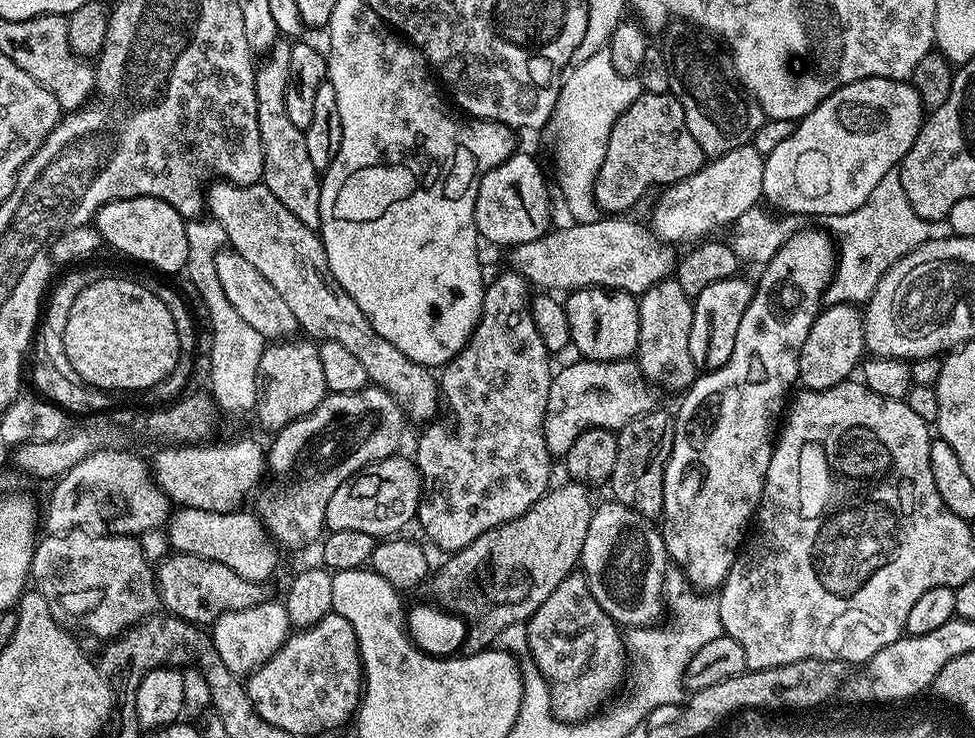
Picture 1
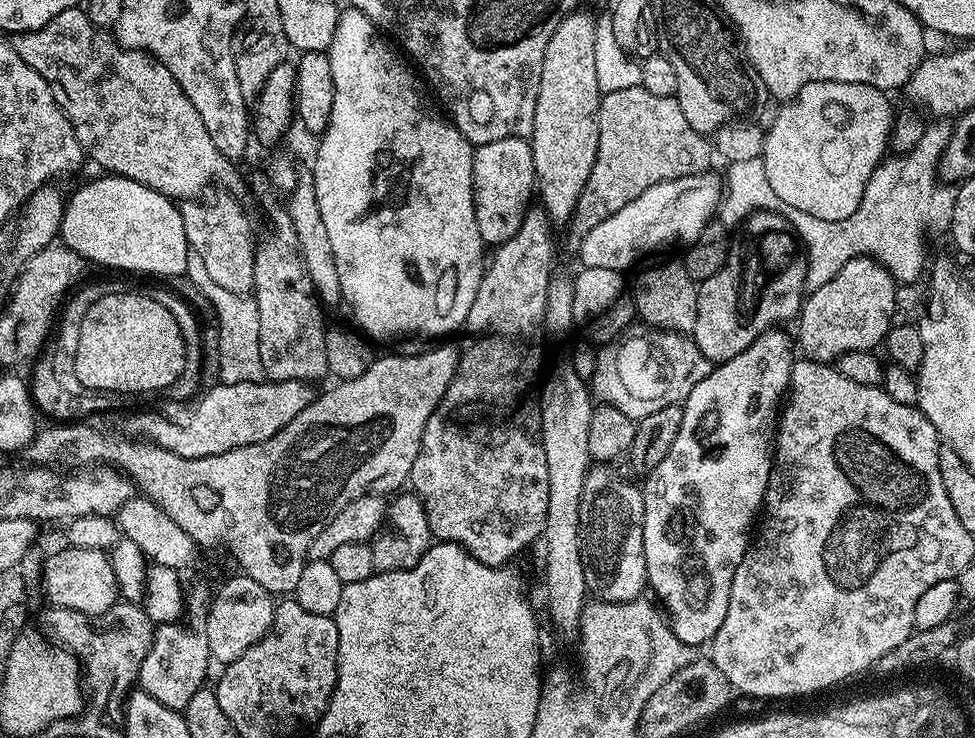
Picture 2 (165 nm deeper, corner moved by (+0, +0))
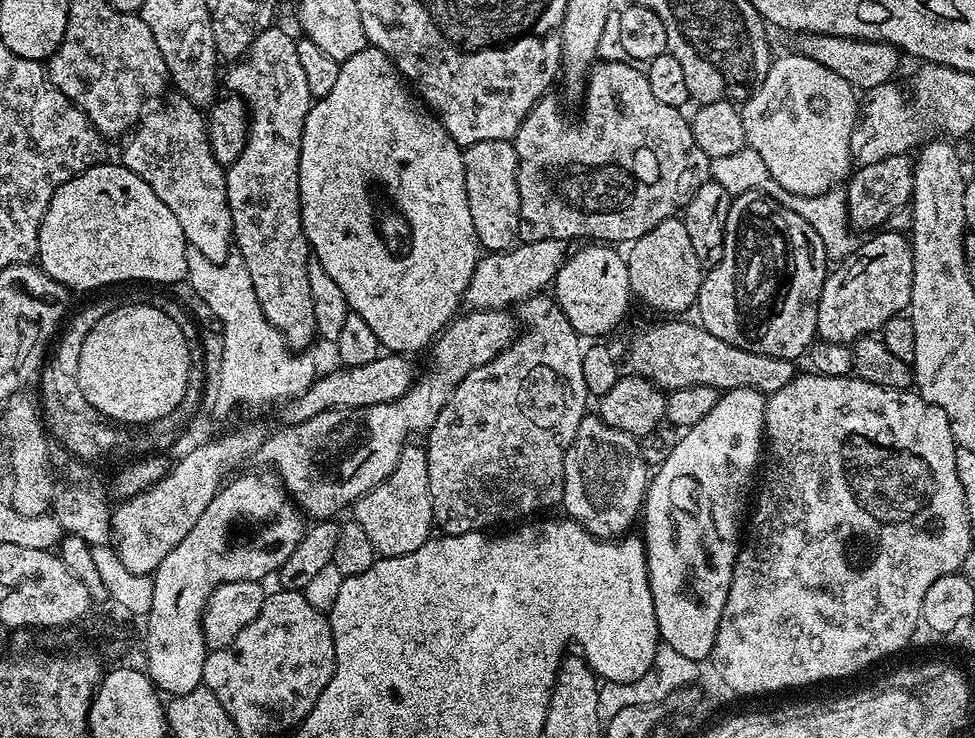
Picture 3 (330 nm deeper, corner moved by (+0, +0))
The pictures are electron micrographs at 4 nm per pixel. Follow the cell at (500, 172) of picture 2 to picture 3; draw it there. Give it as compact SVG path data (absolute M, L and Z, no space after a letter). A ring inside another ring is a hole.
M491 140L467 145L464 153L466 202L470 202L470 218L481 249L506 252L520 235L520 199L518 198L518 158L512 140Z

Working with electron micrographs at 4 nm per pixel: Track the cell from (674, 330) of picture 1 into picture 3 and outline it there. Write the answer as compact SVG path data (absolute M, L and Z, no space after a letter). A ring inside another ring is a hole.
M679 215L666 218L654 226L642 238L631 241L629 252L626 252L628 273L630 274L630 290L637 301L642 300L658 312L664 314L684 314L687 308L695 305L706 271L704 265L698 262L698 254L694 254L694 245L690 242L690 234L686 234L686 226Z

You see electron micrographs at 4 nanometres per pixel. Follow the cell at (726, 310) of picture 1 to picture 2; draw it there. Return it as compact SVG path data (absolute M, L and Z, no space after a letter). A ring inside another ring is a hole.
M755 212L744 219L742 225L743 231L748 231L745 236L740 236L731 241L728 245L728 257L722 266L722 270L718 270L718 274L714 274L710 278L699 281L696 293L698 294L698 318L694 322L694 330L690 334L692 339L696 341L698 350L702 350L702 354L706 354L706 358L710 358L713 365L723 364L725 360L734 358L738 354L742 354L742 350L749 348L754 341L767 332L770 328L784 326L787 320L795 321L800 315L800 305L806 295L804 283L806 282L806 266L808 265L808 257L804 254L803 247L798 246L796 233L789 230L786 218L782 218L773 212Z

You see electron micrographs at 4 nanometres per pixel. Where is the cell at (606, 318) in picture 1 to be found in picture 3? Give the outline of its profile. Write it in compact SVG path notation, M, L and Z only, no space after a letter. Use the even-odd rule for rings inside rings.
M588 242L581 252L573 251L558 270L554 281L554 299L562 314L584 338L604 338L624 320L628 303L634 297L630 290L628 261L615 247L604 242ZM585 247L585 248L584 248ZM616 251L616 252L615 252ZM592 336L592 337L588 337Z

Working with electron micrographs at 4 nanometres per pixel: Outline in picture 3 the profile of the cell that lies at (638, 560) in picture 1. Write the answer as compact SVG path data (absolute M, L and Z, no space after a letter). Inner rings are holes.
M586 414L578 426L578 434L566 450L564 463L564 503L563 511L571 519L580 523L591 536L597 538L620 538L629 531L632 523L637 523L638 515L644 507L644 496L648 493L650 467L640 453L640 441L637 437L616 430L599 414Z

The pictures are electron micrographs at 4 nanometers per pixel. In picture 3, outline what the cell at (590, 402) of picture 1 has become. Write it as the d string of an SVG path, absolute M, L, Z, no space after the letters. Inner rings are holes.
M668 318L665 324L652 324L644 328L632 340L628 348L631 371L645 376L659 388L668 392L682 386L710 386L717 390L729 388L753 388L756 392L771 394L782 390L798 374L793 361L774 358L766 354L754 354L738 346L714 338L699 323L687 324L684 318Z

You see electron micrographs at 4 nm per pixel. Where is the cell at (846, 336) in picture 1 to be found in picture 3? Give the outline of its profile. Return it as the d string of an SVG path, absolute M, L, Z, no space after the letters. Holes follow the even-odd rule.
M886 230L877 231L880 233L878 233L877 236L870 237L869 240L865 242L865 244L863 241L863 243L861 243L859 247L857 247L855 252L852 252L849 256L845 258L845 260L839 261L839 263L837 263L835 267L833 267L831 271L829 271L827 278L824 279L824 285L822 286L822 290L820 291L820 301L818 302L818 326L816 327L816 334L817 337L819 337L819 339L829 340L830 342L838 342L839 344L851 345L853 342L859 340L861 336L871 336L873 334L879 333L880 329L884 327L884 324L886 322L890 322L890 318L894 318L895 316L901 315L901 313L903 313L905 309L907 309L909 305L911 305L912 283L914 282L914 258L912 257L912 241L911 239L909 239L907 235L905 235L905 233L903 236L903 234L900 232L882 232L882 231L886 231Z

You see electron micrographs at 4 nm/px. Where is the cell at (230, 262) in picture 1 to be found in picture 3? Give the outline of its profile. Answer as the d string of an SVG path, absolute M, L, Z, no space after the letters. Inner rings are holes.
M172 94L161 108L149 107L141 115L131 129L130 135L123 141L124 157L122 163L130 169L178 218L178 226L182 226L187 247L199 250L210 262L218 262L228 259L232 239L232 219L230 218L230 206L226 202L226 178L224 177L225 165L219 164L208 145L208 126L206 116L197 105L192 104L184 96Z

